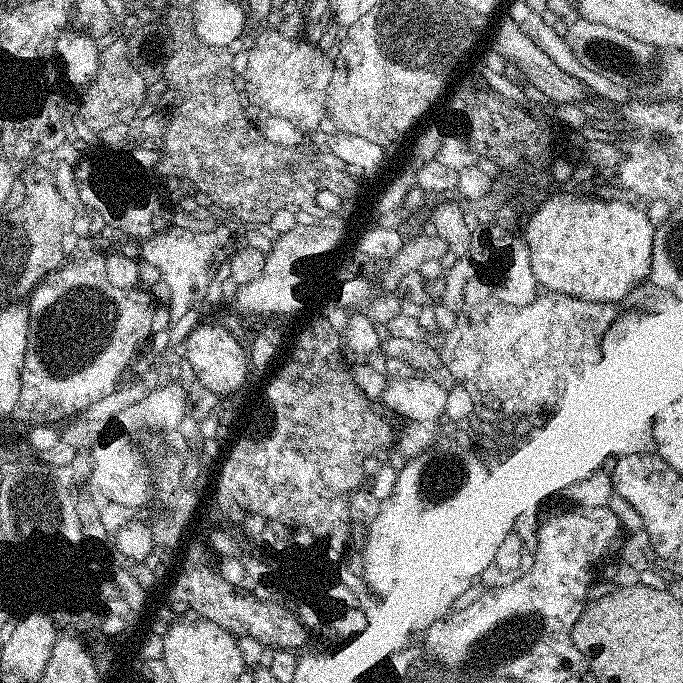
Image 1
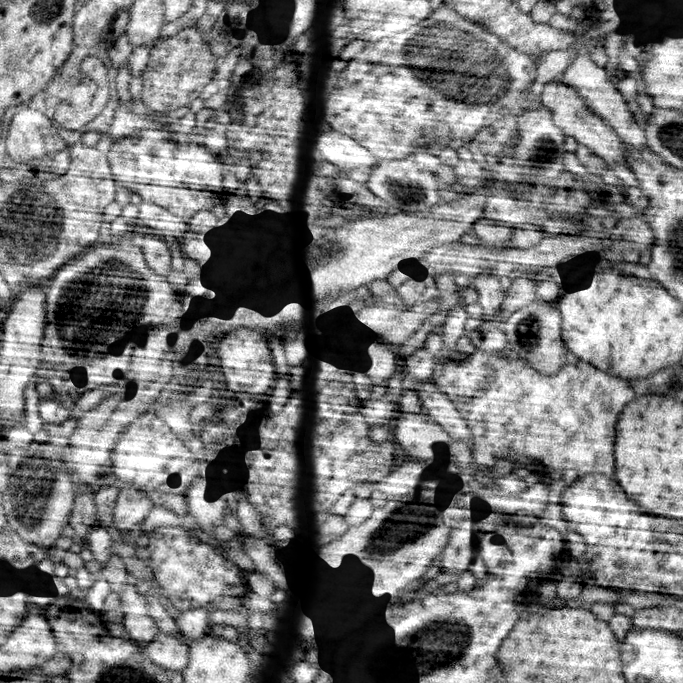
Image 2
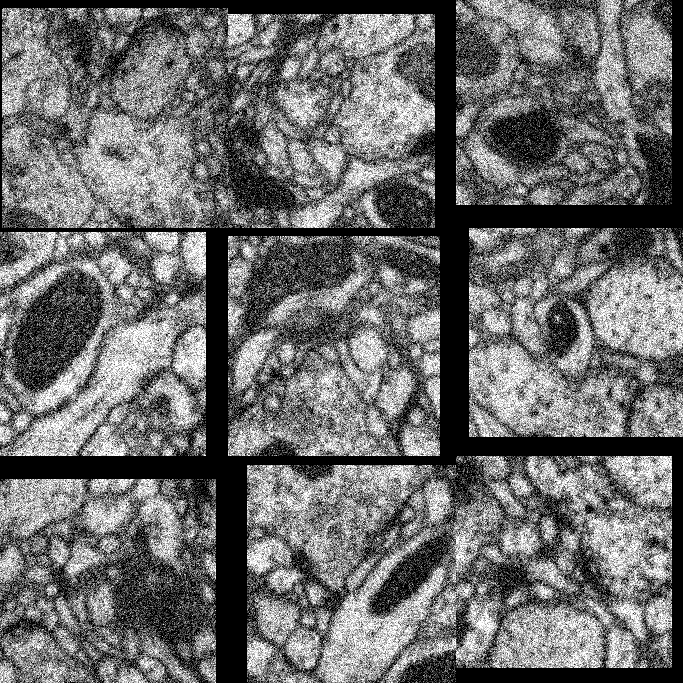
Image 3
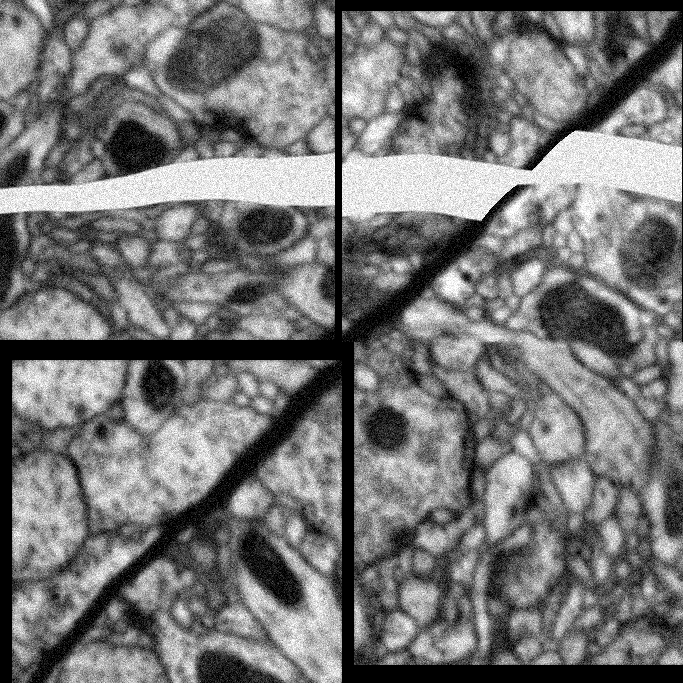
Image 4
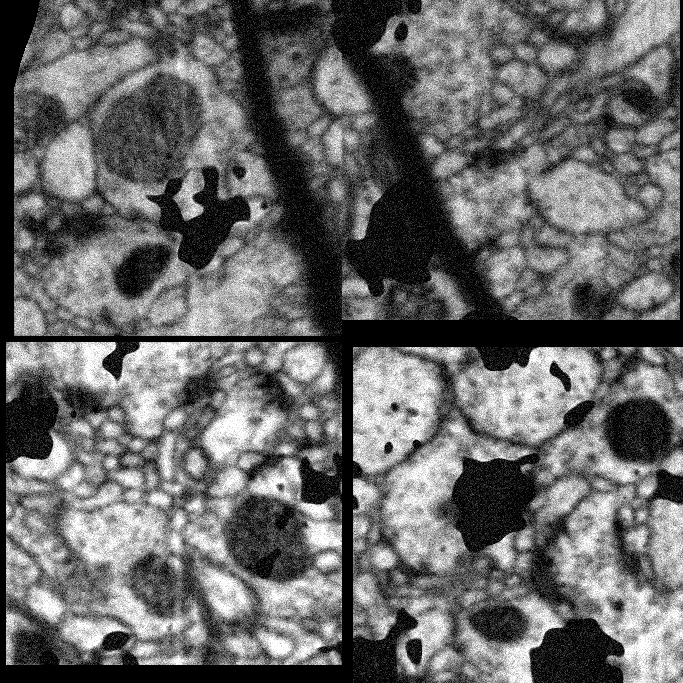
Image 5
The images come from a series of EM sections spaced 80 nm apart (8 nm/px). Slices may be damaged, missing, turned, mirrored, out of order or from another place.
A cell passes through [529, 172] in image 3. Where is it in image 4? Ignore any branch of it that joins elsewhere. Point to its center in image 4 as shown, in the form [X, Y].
[173, 226]

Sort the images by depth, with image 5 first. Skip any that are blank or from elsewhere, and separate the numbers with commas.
5, 1, 2, 4, 3

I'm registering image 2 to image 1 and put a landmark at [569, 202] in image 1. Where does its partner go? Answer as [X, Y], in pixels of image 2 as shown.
[609, 276]

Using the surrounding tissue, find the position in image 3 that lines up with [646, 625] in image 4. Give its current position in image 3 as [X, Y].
[33, 627]

